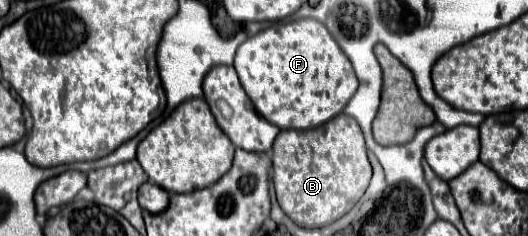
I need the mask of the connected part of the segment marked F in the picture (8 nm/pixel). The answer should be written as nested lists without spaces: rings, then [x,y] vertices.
[[[316,19],[276,23],[256,33],[238,47],[234,67],[256,111],[280,129],[312,129],[330,121],[358,89],[350,59]]]

